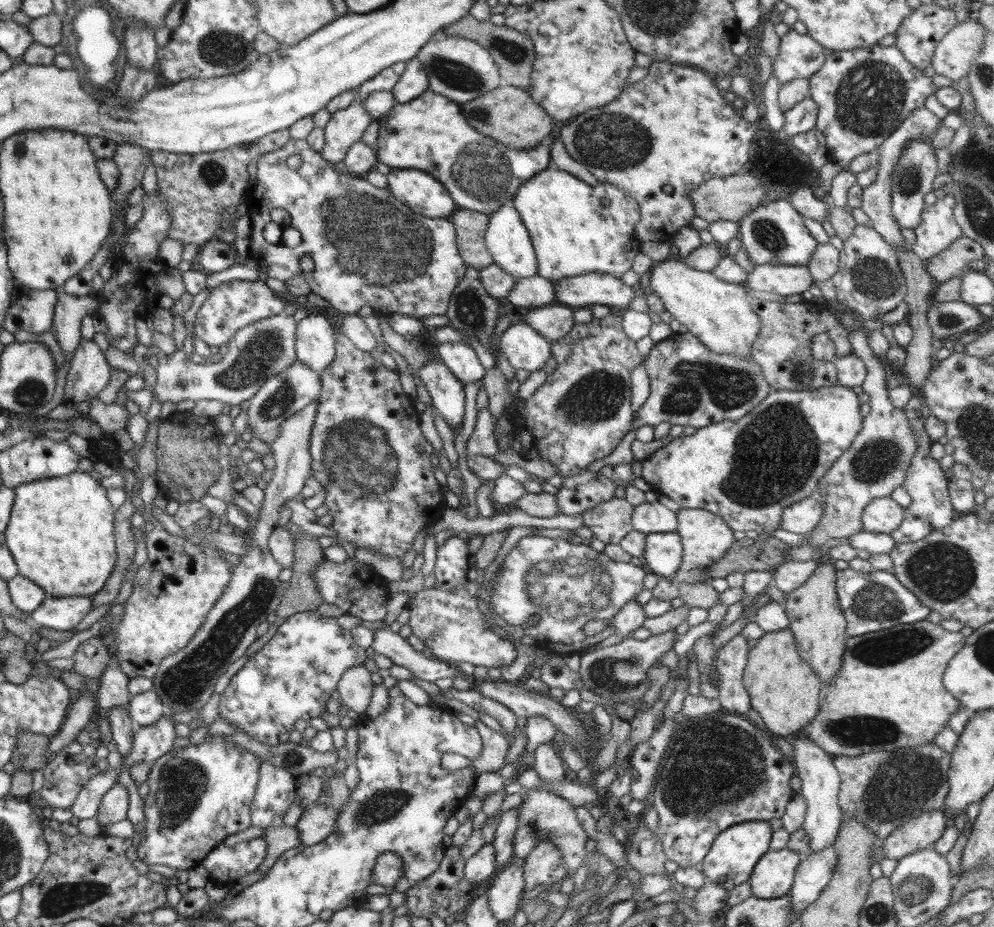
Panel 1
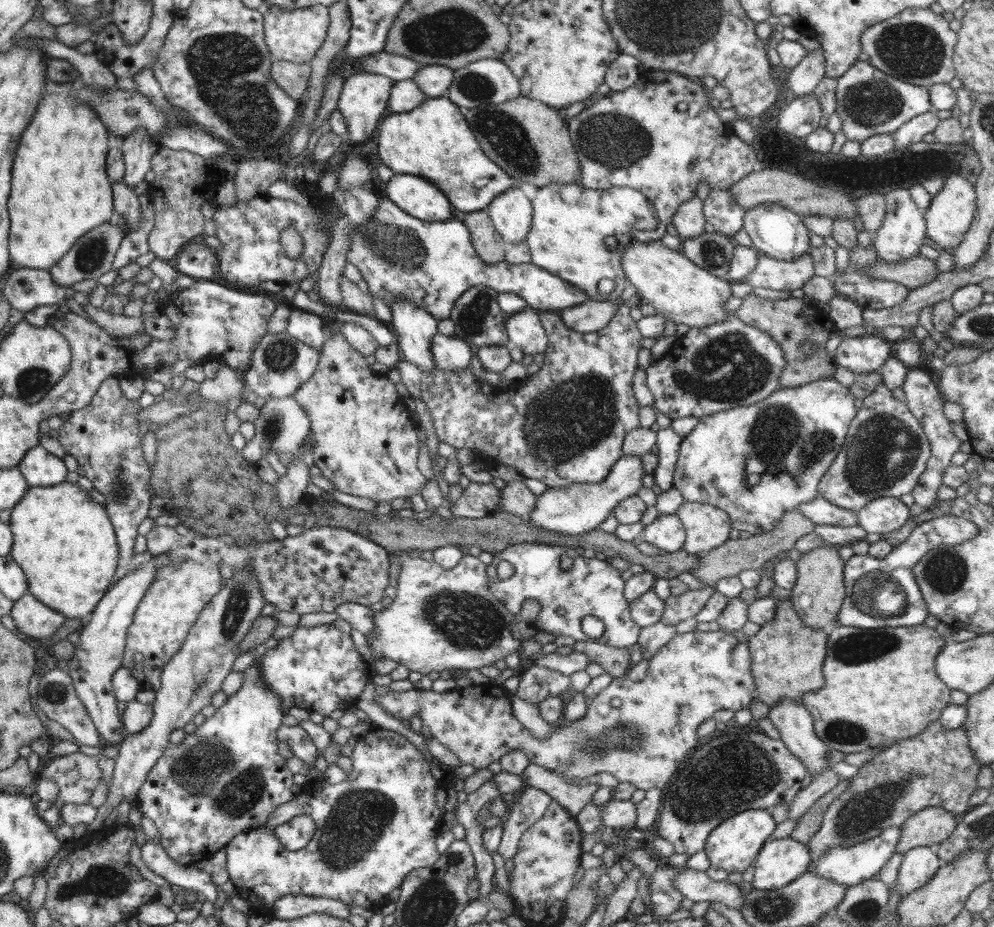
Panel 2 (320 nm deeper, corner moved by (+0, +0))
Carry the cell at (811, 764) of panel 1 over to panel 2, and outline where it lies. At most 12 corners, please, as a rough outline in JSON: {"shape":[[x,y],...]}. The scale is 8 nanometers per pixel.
{"shape":[[782,699],[768,716],[813,778],[830,769],[830,750],[810,711]]}

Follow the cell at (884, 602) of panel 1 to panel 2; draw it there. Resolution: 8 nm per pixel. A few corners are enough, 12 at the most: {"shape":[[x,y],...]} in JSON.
{"shape":[[956,516],[927,518],[882,560],[845,562],[837,620],[879,629],[924,624],[912,569],[972,541]]}

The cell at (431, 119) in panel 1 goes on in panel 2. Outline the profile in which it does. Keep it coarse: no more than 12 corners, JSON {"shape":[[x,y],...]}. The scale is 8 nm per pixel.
{"shape":[[426,97],[384,117],[378,158],[460,212],[523,185],[488,159],[461,108]]}

